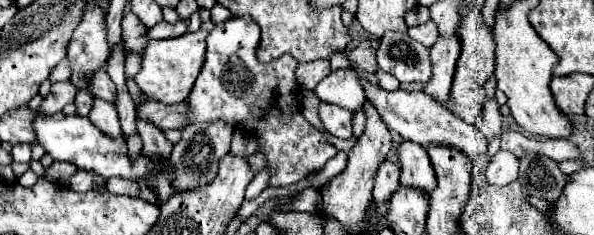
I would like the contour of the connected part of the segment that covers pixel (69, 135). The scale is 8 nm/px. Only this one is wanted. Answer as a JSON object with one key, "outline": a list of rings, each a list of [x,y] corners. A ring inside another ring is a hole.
{"outline":[[[40,115],[36,119],[36,139],[38,143],[46,149],[46,153],[52,155],[54,161],[68,161],[74,163],[78,169],[102,175],[102,177],[122,177],[128,181],[146,181],[158,171],[168,171],[170,179],[176,177],[176,169],[170,163],[170,159],[160,159],[160,157],[148,157],[140,153],[134,161],[128,155],[126,139],[124,137],[108,137],[102,133],[88,117],[80,115]]]}

